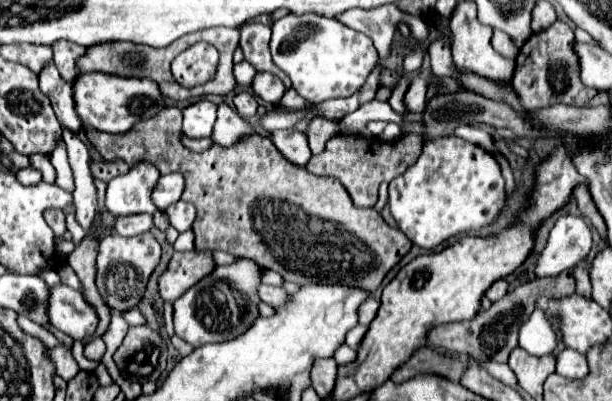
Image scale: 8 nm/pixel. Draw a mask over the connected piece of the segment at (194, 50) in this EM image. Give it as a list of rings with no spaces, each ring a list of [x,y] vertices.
[[[199,42],[181,52],[173,64],[171,72],[179,84],[185,88],[205,84],[211,76],[215,76],[215,66],[217,66],[217,50],[213,44]]]

